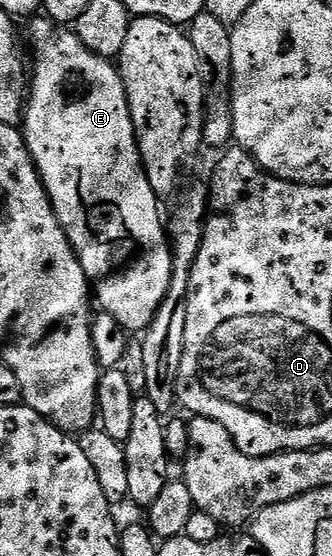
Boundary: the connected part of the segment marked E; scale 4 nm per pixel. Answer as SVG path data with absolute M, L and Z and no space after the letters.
M35 17L31 23L31 47L35 50L35 63L33 59L33 74L29 79L29 94L27 106L21 120L23 139L27 142L27 148L31 154L31 160L35 168L39 170L41 181L45 185L48 197L51 198L53 209L57 213L57 221L61 221L61 229L69 237L77 257L81 261L81 269L85 269L87 278L93 288L94 298L104 312L113 316L117 322L129 333L142 333L153 321L157 309L165 301L171 284L171 260L173 248L169 242L168 232L165 230L165 219L159 216L160 196L149 185L147 175L143 172L143 160L139 158L139 140L135 138L135 126L131 120L131 110L127 100L127 90L123 84L123 78L119 76L118 66L110 59L102 59L97 53L93 53L85 47L74 30L66 26L52 23L46 17Z

